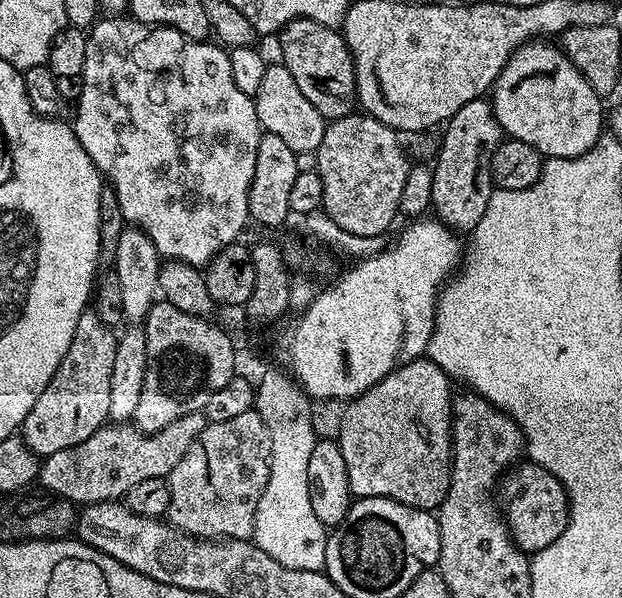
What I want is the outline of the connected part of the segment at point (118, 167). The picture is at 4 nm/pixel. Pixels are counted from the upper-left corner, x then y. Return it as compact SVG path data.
M100 17L92 24L87 32L86 65L82 76L84 84L80 87L80 100L76 103L74 130L90 161L94 161L107 186L114 189L125 224L147 233L165 260L189 263L192 267L204 269L219 251L237 242L244 226L249 226L250 223L248 194L254 181L254 161L258 161L258 141L262 134L256 100L253 96L242 93L238 85L234 85L234 76L230 73L230 57L223 46L212 41L193 41L189 47L134 47L142 39L141 25L142 21L131 17Z

